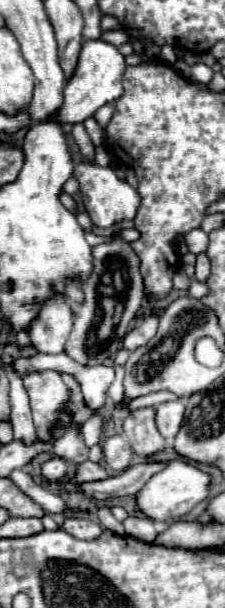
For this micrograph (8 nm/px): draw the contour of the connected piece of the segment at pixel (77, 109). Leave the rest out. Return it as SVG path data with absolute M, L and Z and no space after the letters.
M87 40L83 44L79 64L75 68L73 78L65 84L65 104L57 112L59 122L83 122L85 118L93 116L97 108L101 108L107 102L117 100L123 94L123 72L125 72L125 56L119 52L117 46L105 42L105 40Z

